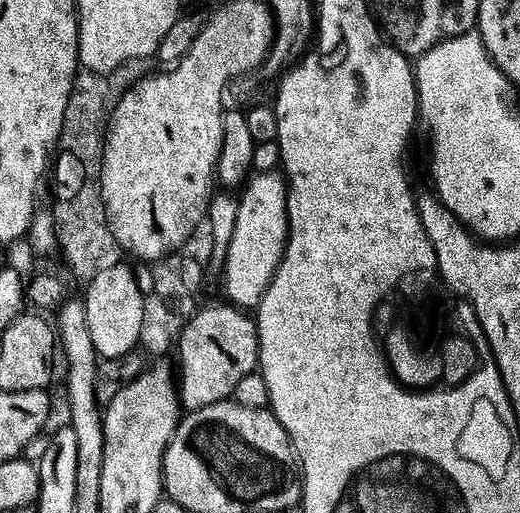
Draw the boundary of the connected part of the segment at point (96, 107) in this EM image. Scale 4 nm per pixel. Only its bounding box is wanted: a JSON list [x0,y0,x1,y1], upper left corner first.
[61,63,134,181]

